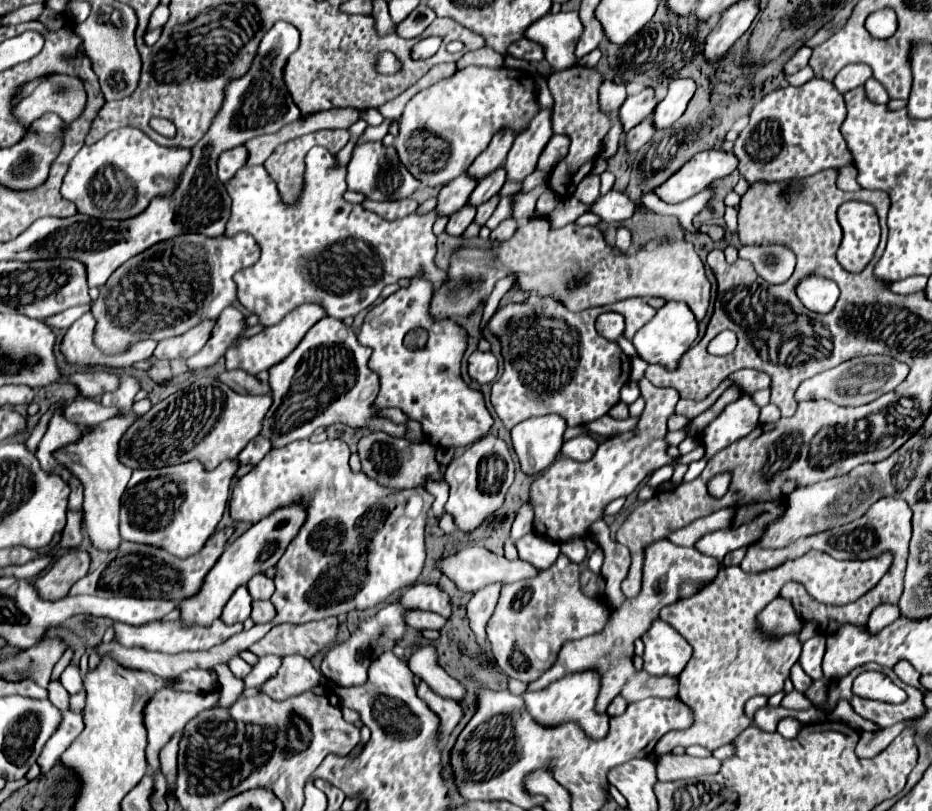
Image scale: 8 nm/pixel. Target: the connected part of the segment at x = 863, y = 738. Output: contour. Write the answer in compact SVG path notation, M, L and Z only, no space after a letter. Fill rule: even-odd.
M892 727L886 729L878 729L878 731L862 731L860 733L860 741L856 745L856 755L858 757L874 757L876 753L880 753L884 747L890 745L888 733L892 733Z

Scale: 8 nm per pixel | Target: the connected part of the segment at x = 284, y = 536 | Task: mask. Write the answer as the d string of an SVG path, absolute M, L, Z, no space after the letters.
M292 505L292 507L278 509L276 513L268 515L266 519L258 521L256 525L252 525L234 543L230 543L224 549L224 553L220 555L220 559L216 561L216 565L204 577L200 591L196 595L180 601L180 621L188 623L188 625L202 625L202 627L206 625L208 627L216 619L220 619L224 605L228 603L228 599L240 585L246 585L254 575L264 573L268 567L274 567L278 563L284 549L288 547L292 537L298 533L300 525L304 523L304 517L306 517L306 505Z

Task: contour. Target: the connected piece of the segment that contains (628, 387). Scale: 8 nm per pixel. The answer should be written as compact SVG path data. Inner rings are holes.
M630 381L630 383L626 383L624 385L624 389L620 391L620 401L624 401L624 403L634 403L636 399L640 397L640 389L638 389L638 383L636 381Z

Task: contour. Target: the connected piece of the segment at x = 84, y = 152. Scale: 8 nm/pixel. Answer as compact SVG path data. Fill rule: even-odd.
M116 129L94 145L84 145L72 159L62 183L62 197L74 201L78 211L90 217L132 219L140 215L154 197L174 193L190 159L192 149L162 147L140 133L140 129ZM108 169L112 169L114 175L110 175Z

